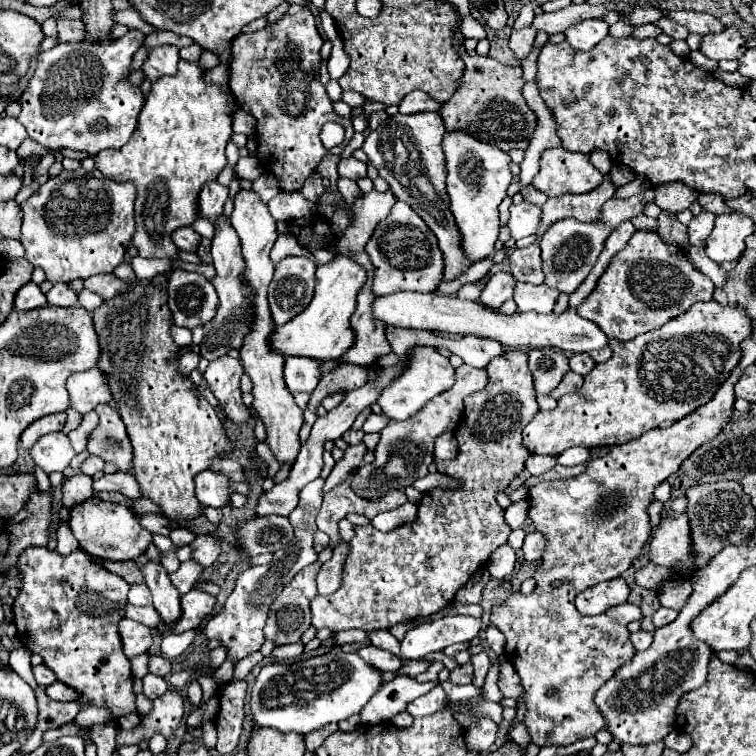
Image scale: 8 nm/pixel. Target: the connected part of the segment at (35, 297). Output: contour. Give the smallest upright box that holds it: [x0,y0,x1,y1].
[15,281,47,311]

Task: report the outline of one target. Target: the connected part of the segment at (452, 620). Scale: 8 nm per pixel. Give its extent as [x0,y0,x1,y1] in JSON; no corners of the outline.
[401,615,481,659]

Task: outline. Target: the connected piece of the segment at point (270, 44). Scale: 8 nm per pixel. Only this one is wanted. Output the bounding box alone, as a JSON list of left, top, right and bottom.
[229,3,355,191]

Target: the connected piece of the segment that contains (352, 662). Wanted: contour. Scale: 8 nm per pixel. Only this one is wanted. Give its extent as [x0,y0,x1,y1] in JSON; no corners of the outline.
[251,645,383,735]

